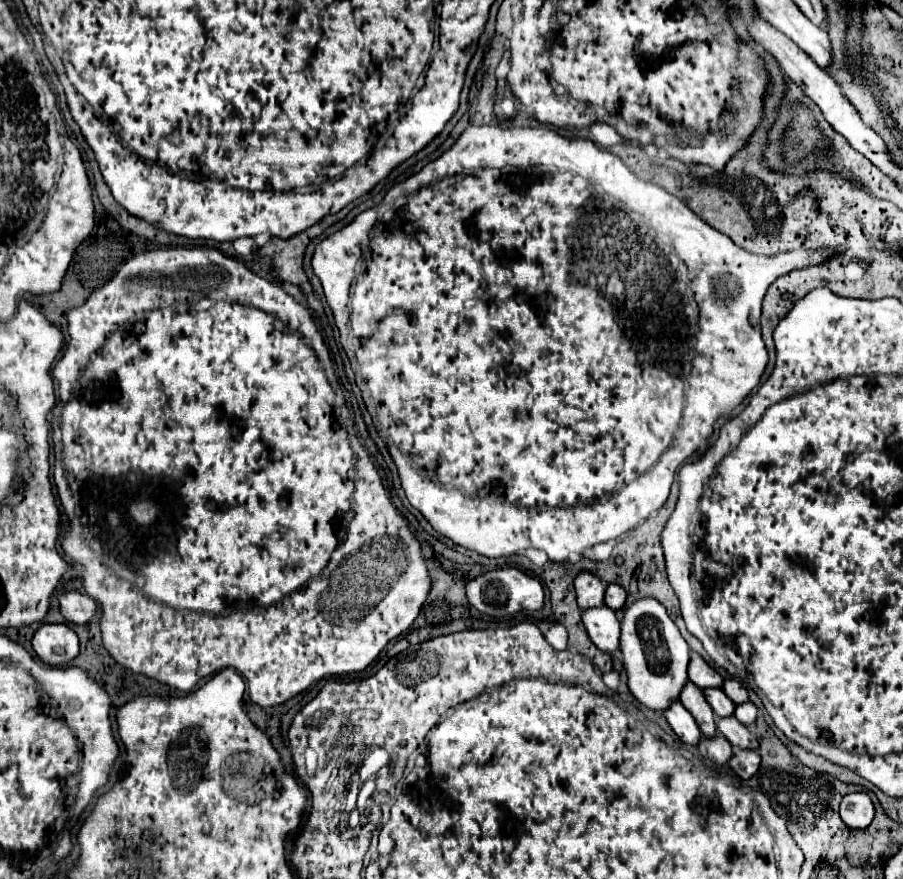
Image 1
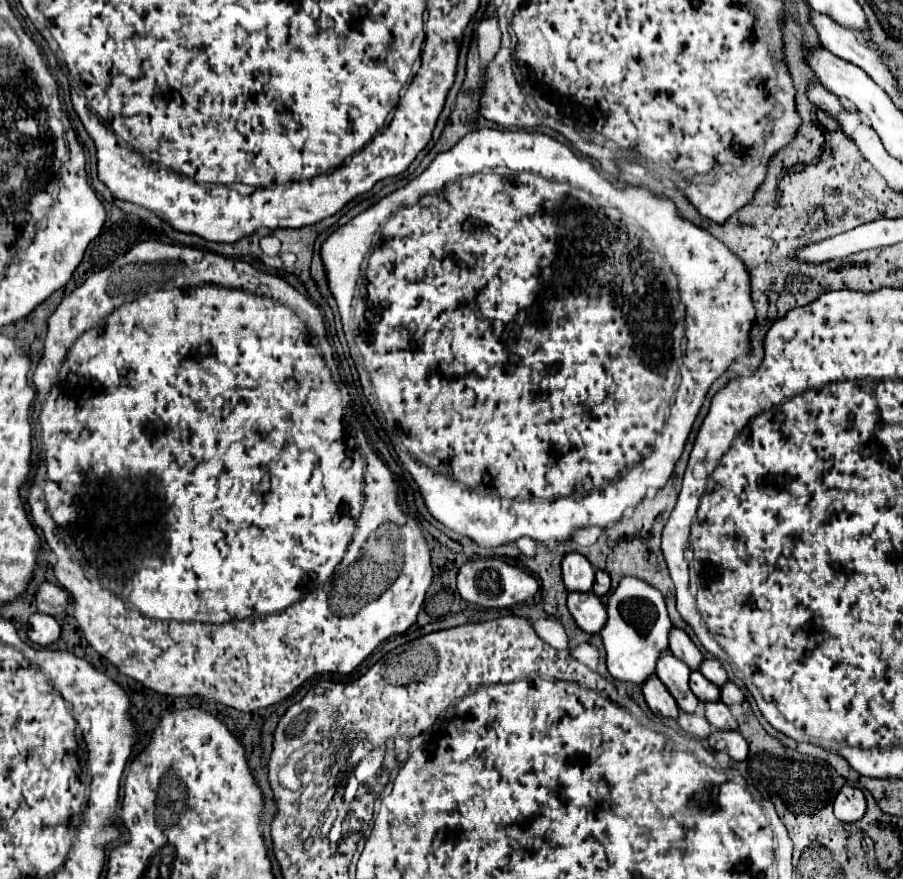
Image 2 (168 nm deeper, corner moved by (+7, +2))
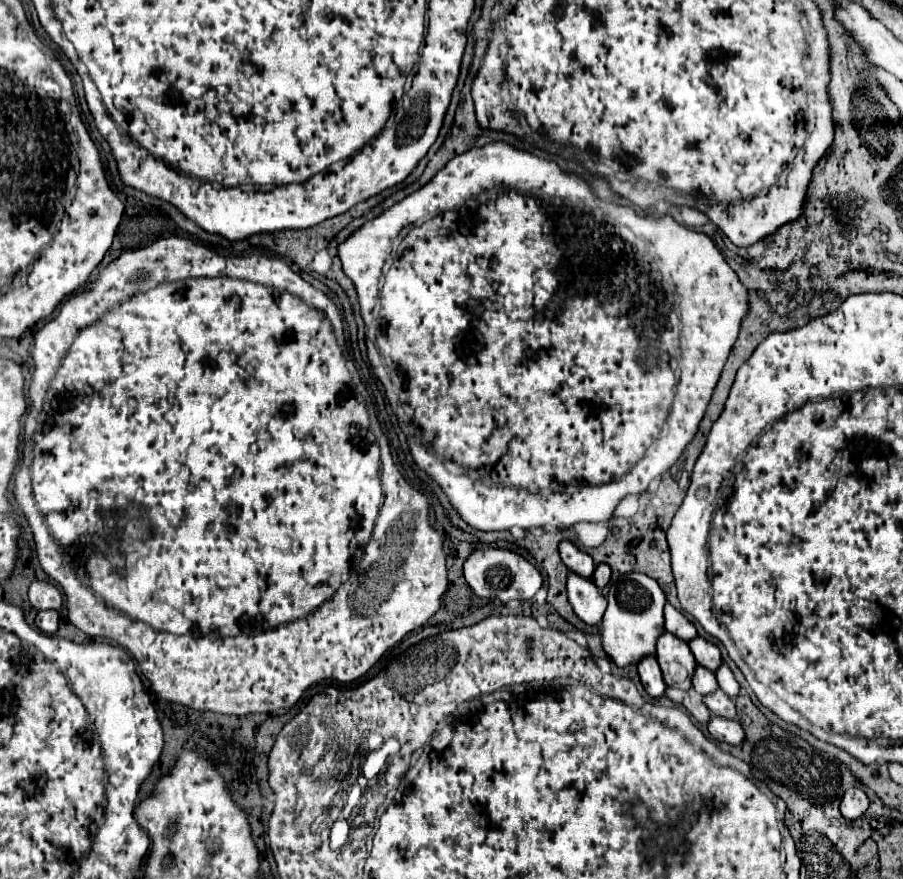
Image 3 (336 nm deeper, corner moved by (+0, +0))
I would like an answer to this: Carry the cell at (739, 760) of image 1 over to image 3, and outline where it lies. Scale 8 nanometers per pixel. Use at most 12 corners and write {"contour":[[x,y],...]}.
{"contour":[[712,714],[706,728],[720,742],[742,744],[738,720]]}

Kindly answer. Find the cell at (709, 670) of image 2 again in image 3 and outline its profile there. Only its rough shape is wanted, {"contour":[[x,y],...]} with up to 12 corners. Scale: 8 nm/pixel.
{"contour":[[696,636],[688,642],[696,662],[708,670],[722,664],[720,650]]}

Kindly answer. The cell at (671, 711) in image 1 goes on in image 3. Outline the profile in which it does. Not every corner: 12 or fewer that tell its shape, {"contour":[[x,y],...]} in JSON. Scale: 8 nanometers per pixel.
{"contour":[[656,656],[638,662],[638,674],[650,696],[664,694],[664,680]]}

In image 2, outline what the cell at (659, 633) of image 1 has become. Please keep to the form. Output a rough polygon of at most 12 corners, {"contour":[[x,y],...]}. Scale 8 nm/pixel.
{"contour":[[627,576],[601,630],[607,670],[643,686],[673,626],[657,588]]}

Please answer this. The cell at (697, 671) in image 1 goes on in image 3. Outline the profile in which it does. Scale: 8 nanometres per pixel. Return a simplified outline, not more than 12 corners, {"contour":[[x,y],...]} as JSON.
{"contour":[[670,602],[664,606],[666,630],[688,642],[694,624]]}

